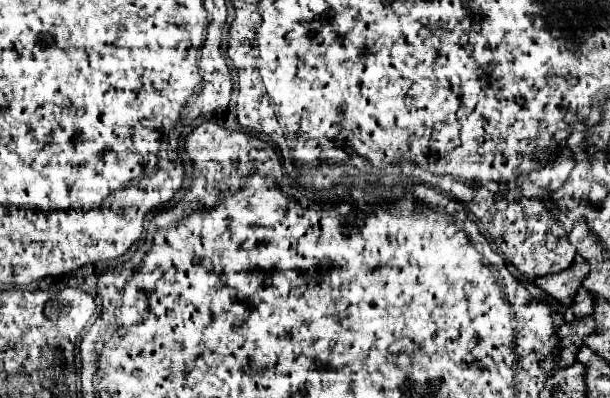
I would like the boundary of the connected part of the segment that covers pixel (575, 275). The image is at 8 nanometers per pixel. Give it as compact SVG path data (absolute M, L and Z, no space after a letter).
M577 255L577 261L573 263L571 269L555 273L555 275L545 275L535 279L535 283L545 289L551 297L555 297L561 305L571 305L577 289L583 285L583 279L589 273L589 263Z

